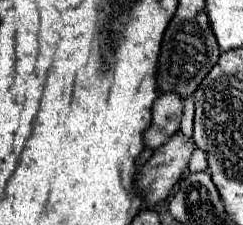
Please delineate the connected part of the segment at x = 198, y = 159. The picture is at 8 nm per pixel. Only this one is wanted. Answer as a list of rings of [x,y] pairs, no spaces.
[[[197,149],[193,155],[191,155],[191,161],[189,161],[189,171],[205,171],[207,169],[207,159],[205,159],[205,153],[201,149]]]

